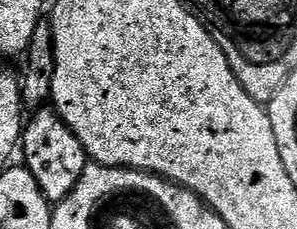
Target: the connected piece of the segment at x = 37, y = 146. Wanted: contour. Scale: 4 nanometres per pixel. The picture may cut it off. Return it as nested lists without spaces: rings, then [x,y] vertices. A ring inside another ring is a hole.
[[[39,109],[32,115],[35,116],[26,120],[21,136],[21,155],[23,151],[24,159],[22,162],[27,171],[33,173],[48,203],[54,205],[69,197],[77,181],[81,181],[81,173],[85,173],[89,162],[87,151],[73,133],[73,129],[69,129],[69,125],[65,125],[63,118],[54,110]]]

